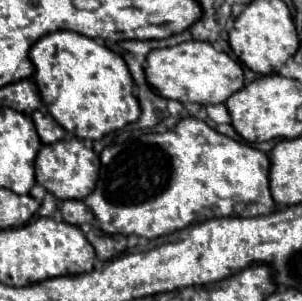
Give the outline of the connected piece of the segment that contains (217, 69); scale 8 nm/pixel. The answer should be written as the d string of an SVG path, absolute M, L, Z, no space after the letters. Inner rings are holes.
M183 42L171 48L151 50L145 74L147 82L159 96L179 102L199 102L203 106L227 102L233 92L243 88L245 80L243 68L225 52L217 52L210 42Z

